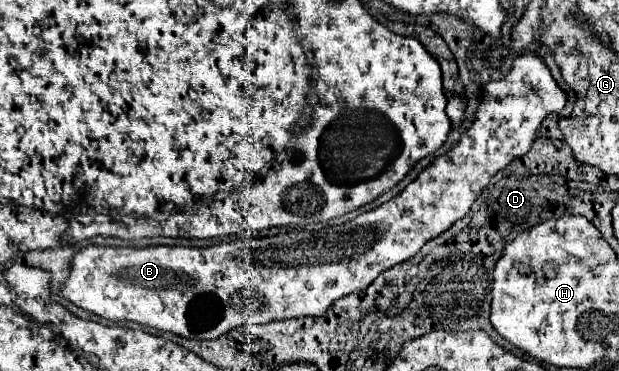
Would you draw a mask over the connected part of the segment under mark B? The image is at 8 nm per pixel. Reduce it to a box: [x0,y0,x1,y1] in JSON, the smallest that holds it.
[62,52,566,340]

